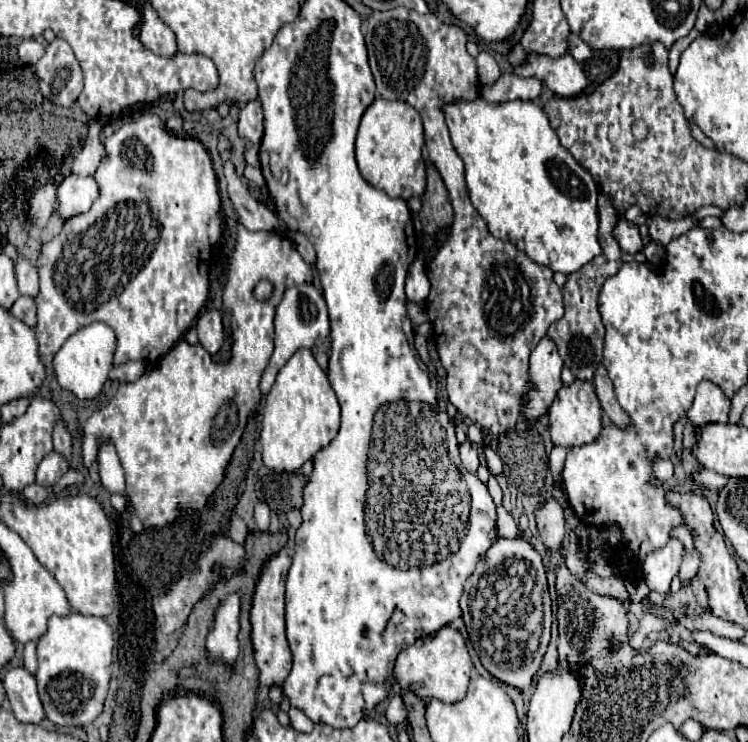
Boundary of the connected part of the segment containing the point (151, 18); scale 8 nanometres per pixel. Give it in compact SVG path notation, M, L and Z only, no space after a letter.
M146 3L142 7L140 41L144 43L144 47L148 47L152 53L156 53L160 57L172 57L178 51L172 29L160 21L160 17L150 7L150 3Z

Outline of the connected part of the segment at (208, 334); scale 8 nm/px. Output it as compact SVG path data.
M218 309L204 311L196 321L198 339L208 353L216 353L222 347L224 331L222 331L222 317Z

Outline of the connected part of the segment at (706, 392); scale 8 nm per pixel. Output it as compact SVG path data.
M712 381L700 383L694 405L688 411L688 419L694 423L694 427L704 423L728 423L728 413L730 399L724 395L724 391Z

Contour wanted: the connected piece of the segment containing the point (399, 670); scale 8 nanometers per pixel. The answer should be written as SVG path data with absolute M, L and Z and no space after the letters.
M446 625L434 635L418 639L414 645L400 651L396 659L394 677L400 683L400 687L410 689L422 699L436 697L444 703L458 703L466 695L470 671L472 671L472 661L464 637L456 629Z

